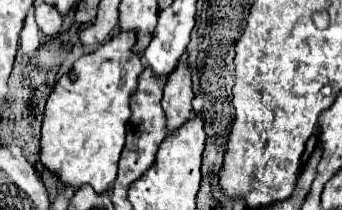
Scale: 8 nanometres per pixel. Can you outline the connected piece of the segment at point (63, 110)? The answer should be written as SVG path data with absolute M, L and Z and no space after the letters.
M118 32L114 34L106 44L96 48L94 52L84 54L80 60L74 62L72 70L62 76L50 94L44 110L44 122L42 122L42 164L60 176L60 180L66 186L80 188L84 184L90 184L96 192L106 192L110 190L116 172L118 172L118 160L120 152L124 148L124 138L126 138L126 124L130 120L130 98L136 92L138 78L144 72L144 62L142 56L134 52L136 44L136 32Z

